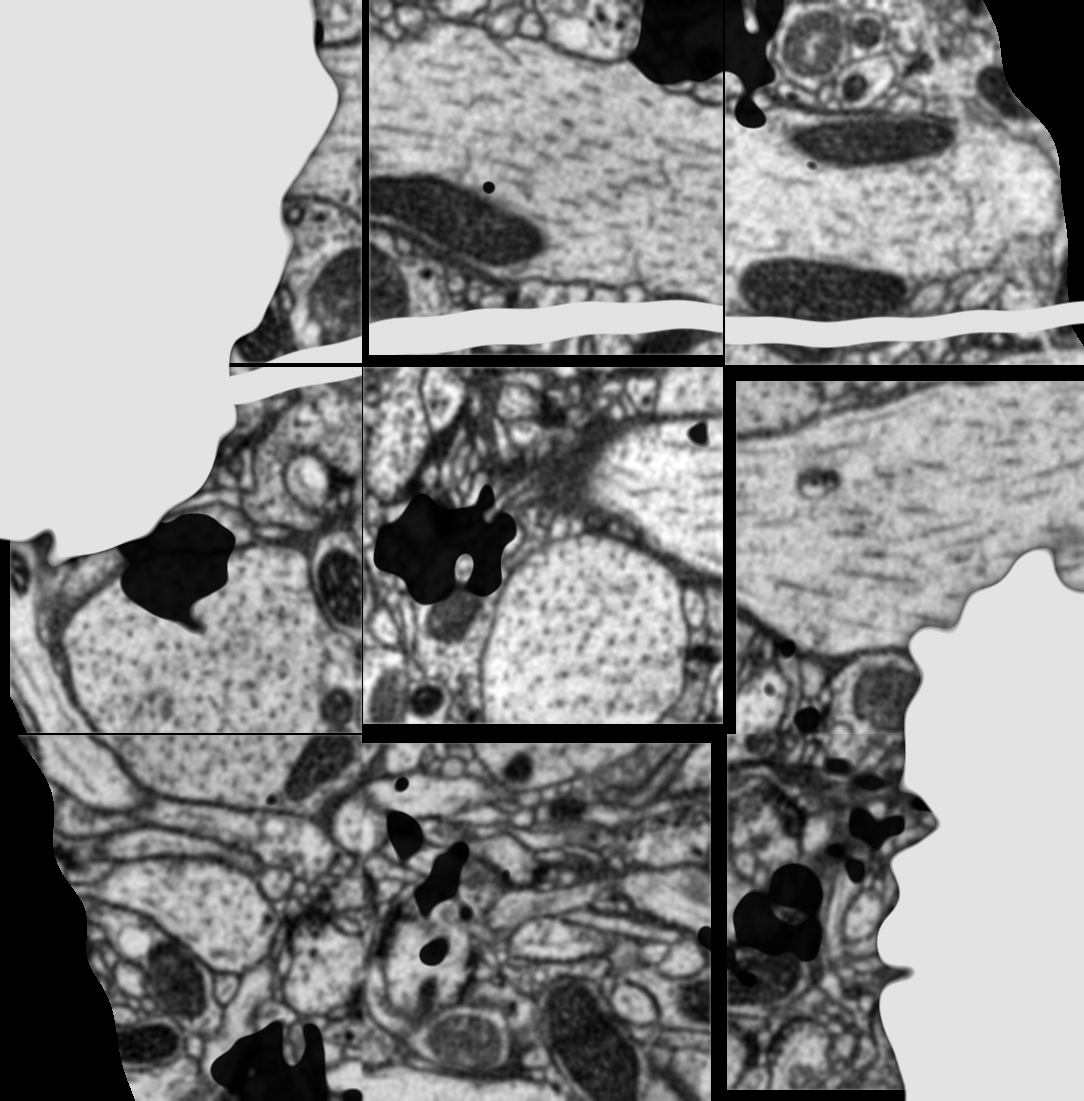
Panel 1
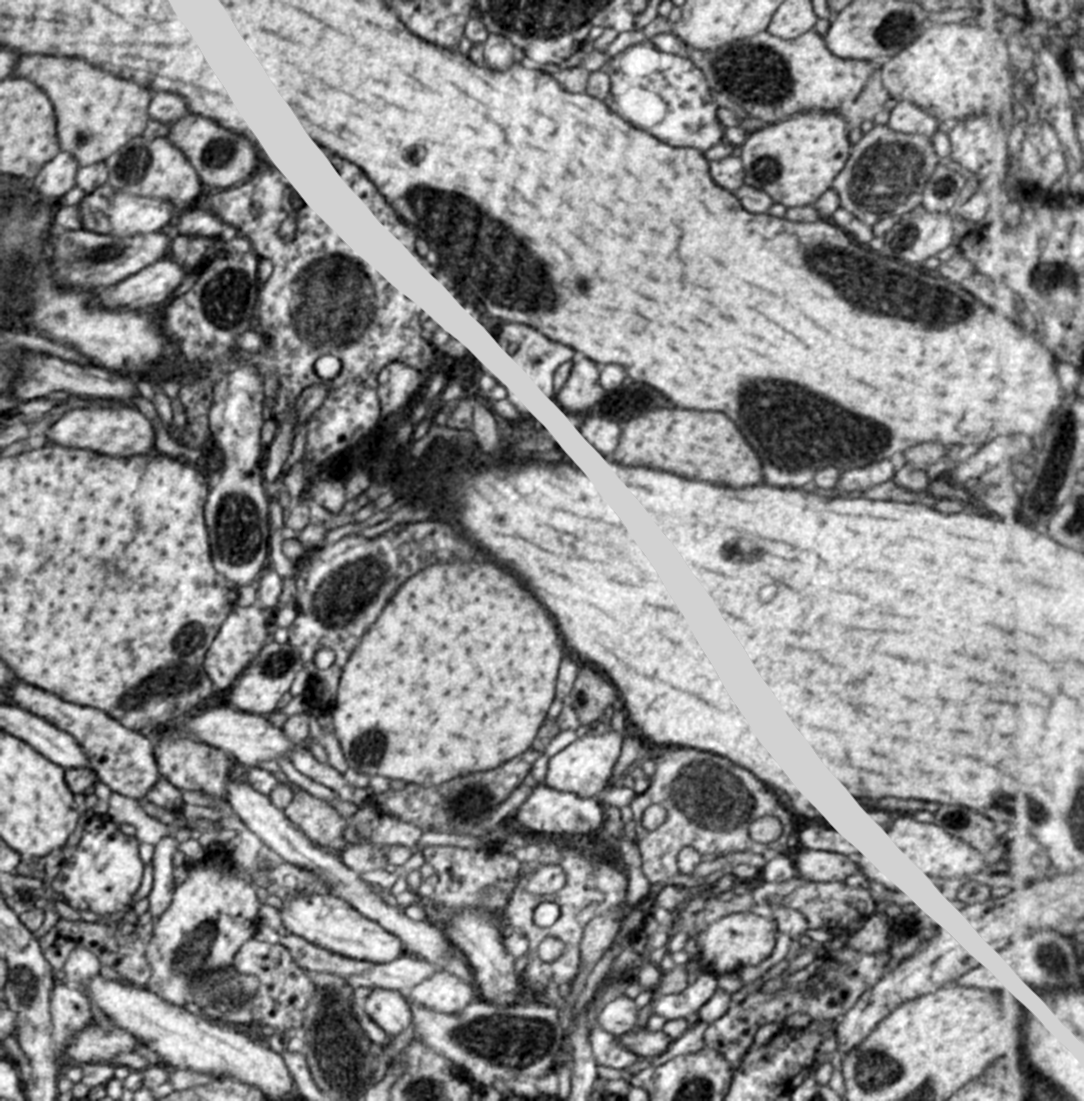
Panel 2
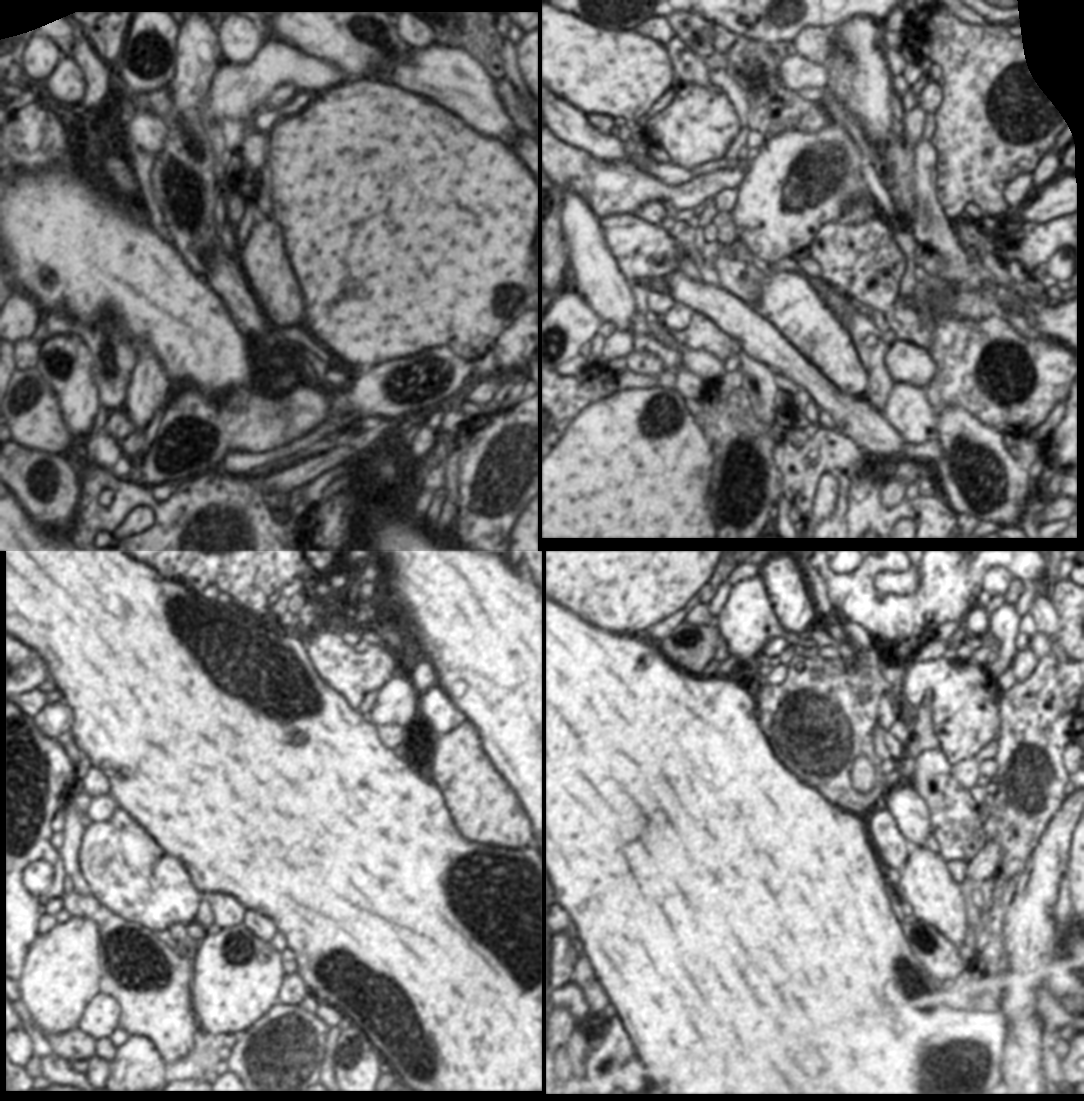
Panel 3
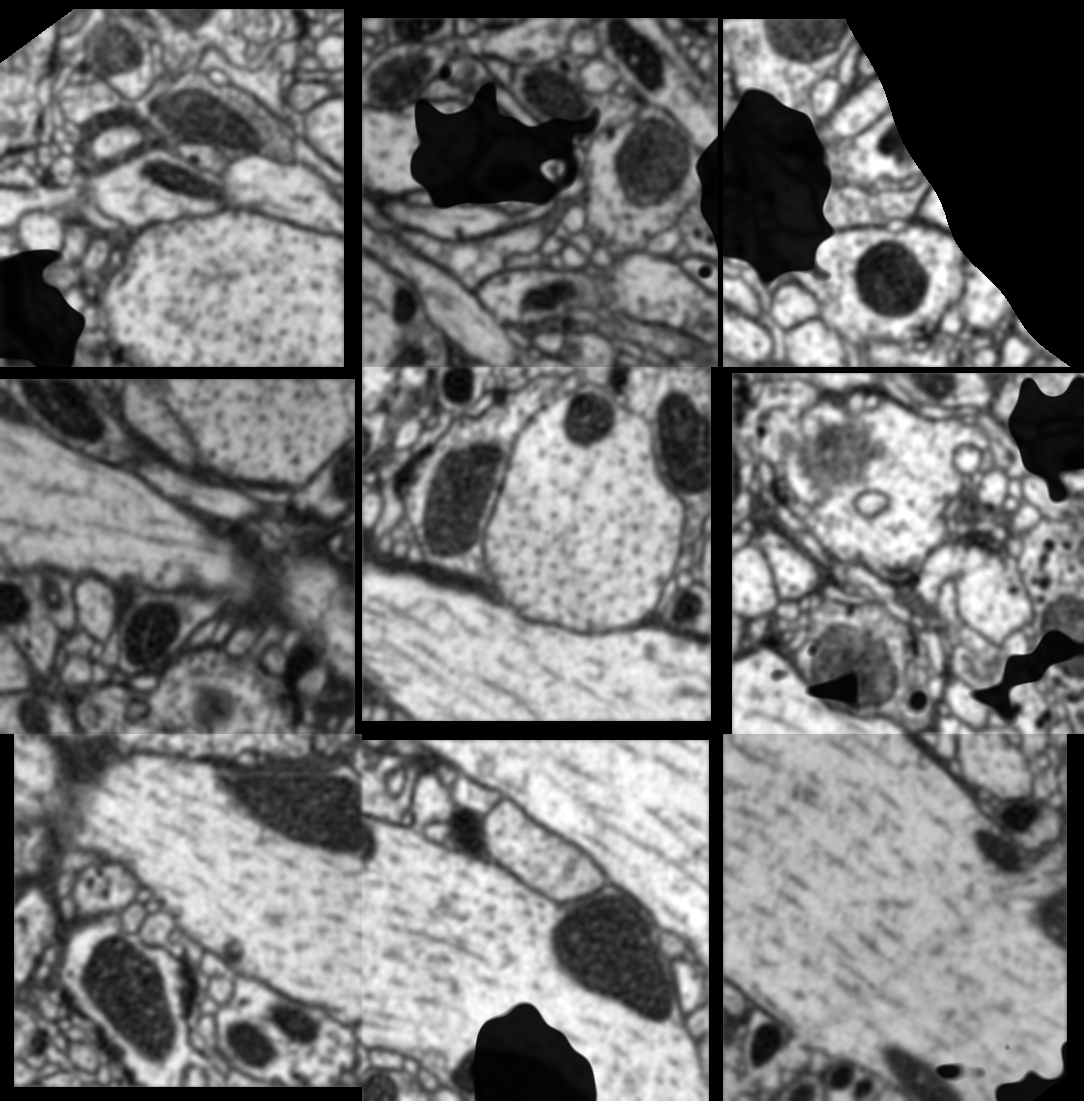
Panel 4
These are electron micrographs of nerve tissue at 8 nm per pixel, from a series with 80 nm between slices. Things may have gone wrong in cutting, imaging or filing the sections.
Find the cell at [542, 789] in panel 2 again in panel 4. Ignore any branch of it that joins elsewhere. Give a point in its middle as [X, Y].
[796, 577]

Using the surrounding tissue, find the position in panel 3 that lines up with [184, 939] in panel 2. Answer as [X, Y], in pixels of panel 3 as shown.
[787, 180]

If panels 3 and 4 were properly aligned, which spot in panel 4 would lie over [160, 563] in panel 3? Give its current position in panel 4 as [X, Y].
[189, 744]

